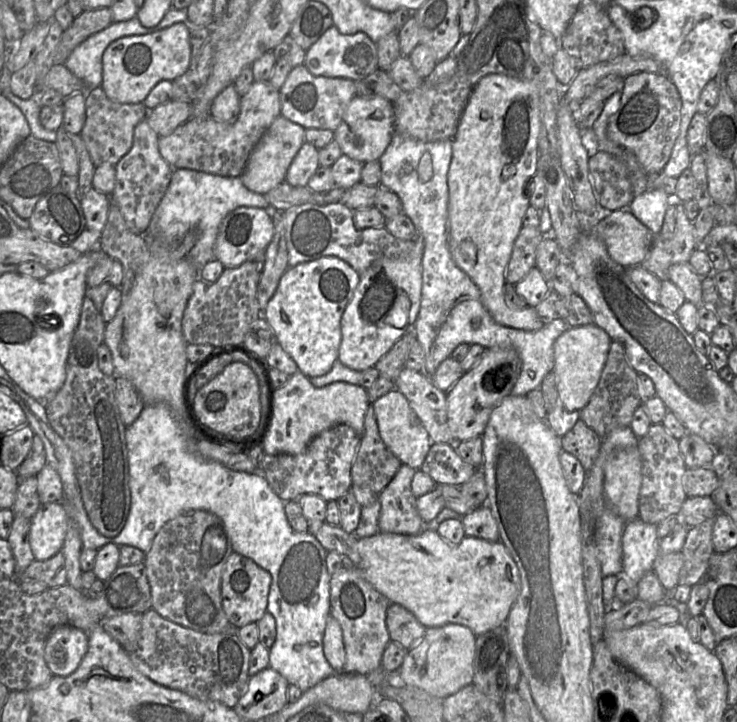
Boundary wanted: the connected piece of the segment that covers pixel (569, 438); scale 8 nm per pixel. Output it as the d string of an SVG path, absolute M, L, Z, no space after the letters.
M580 418L561 438L561 447L575 456L584 470L589 471L598 457L602 439Z

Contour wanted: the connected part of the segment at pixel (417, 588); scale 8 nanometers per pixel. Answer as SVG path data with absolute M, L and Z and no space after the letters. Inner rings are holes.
M427 529L417 535L382 533L358 538L360 563L355 567L365 579L390 603L409 610L426 628L459 624L468 627L475 636L505 625L520 590L518 567L505 545L465 536L458 545L451 545L436 530Z

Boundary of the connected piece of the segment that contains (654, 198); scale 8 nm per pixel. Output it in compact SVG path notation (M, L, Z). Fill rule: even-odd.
M651 186L643 194L634 197L628 209L656 236L661 231L672 200L673 197L667 195L665 191Z

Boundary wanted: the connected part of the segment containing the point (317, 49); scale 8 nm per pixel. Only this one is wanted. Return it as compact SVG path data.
M331 26L307 51L304 65L314 76L362 80L378 68L377 43L364 32L342 34Z

